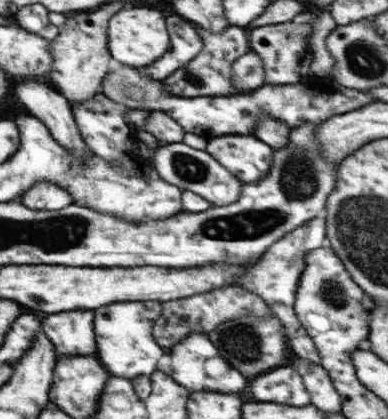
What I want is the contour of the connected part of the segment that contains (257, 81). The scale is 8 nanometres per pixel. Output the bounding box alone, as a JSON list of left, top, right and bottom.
[232,50,266,93]

